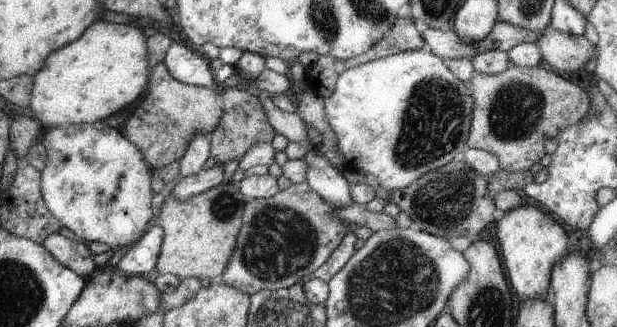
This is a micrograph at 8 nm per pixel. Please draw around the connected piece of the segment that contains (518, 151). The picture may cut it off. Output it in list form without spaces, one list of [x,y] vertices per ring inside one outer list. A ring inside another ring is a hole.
[[[538,64],[534,68],[510,66],[500,74],[488,74],[488,76],[474,72],[472,78],[468,78],[468,88],[472,96],[472,114],[470,114],[466,148],[492,154],[498,160],[500,170],[504,172],[528,172],[530,166],[540,164],[540,160],[546,156],[544,140],[554,138],[560,132],[560,128],[566,128],[576,120],[580,120],[590,106],[588,94],[582,88]]]

